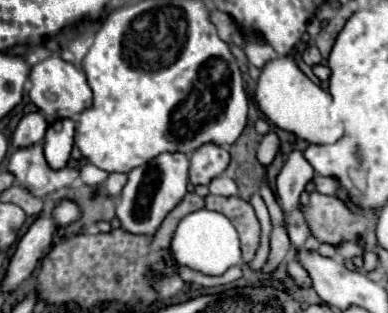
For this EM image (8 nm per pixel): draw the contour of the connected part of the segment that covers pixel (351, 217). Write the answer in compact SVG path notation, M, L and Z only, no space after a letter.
M319 192L309 194L309 204L299 204L311 236L319 244L339 246L343 242L359 242L367 230L367 218L351 212L351 208L337 196Z

